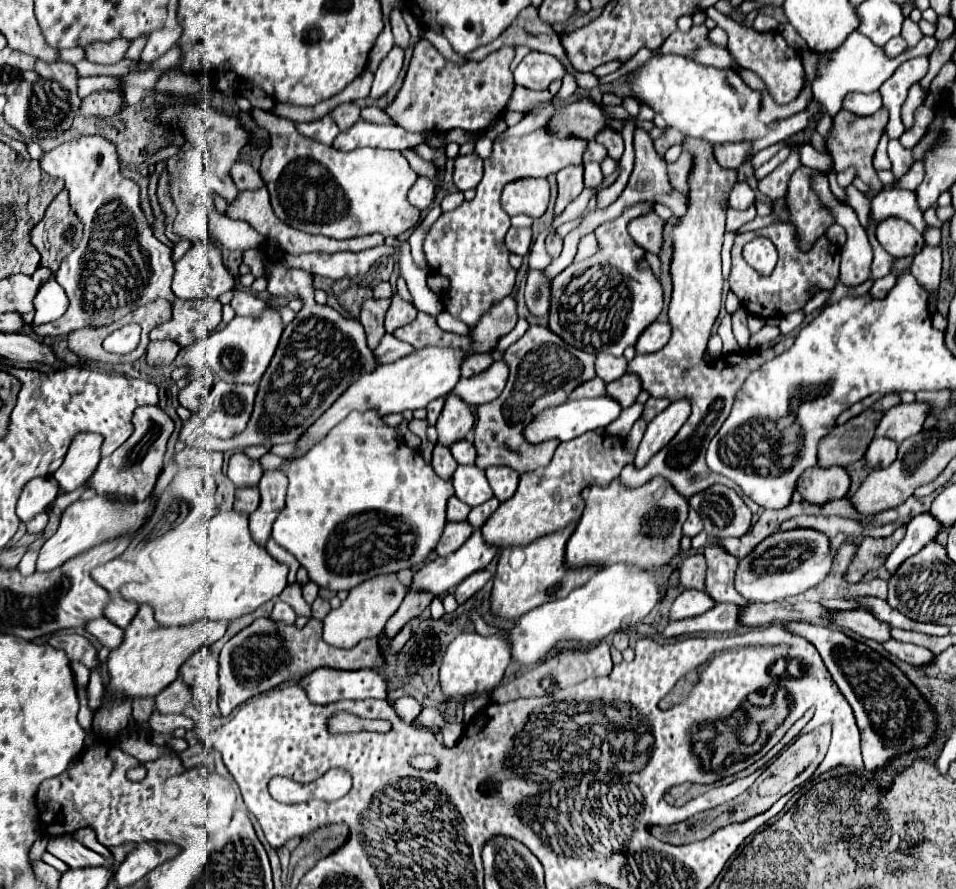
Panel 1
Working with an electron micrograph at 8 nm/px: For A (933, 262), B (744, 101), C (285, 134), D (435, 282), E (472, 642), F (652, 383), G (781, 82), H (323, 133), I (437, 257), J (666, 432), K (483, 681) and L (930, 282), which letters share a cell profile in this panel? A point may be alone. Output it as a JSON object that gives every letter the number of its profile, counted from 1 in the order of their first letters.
{"A":1,"B":2,"C":3,"D":4,"E":5,"F":6,"G":7,"H":8,"I":9,"J":10,"K":5,"L":1}

